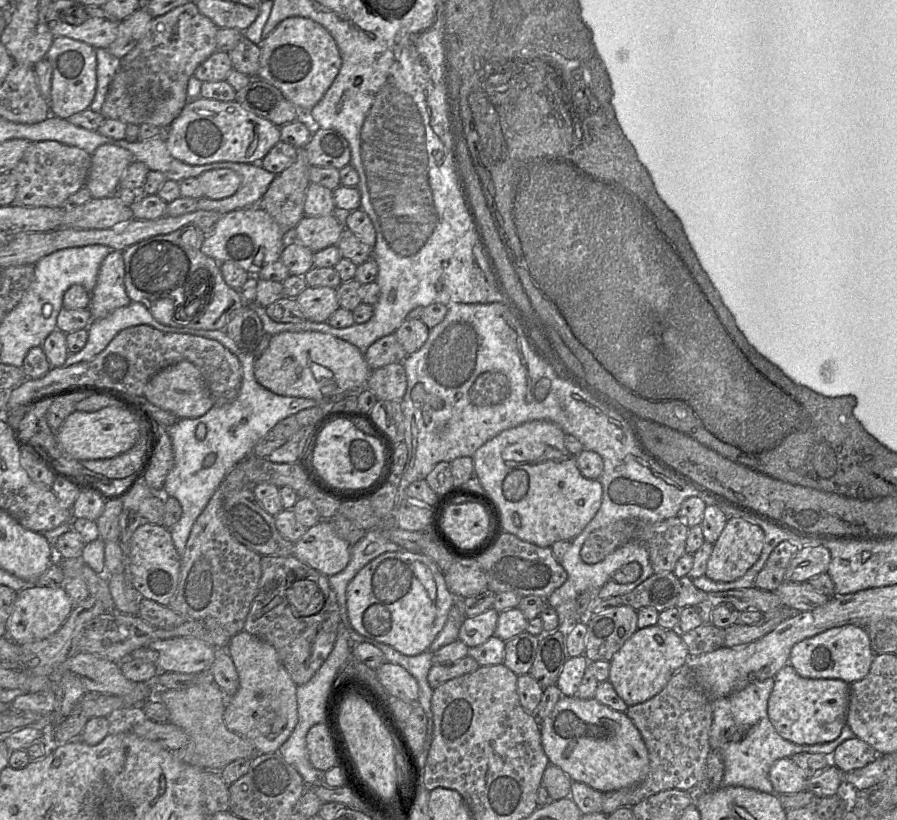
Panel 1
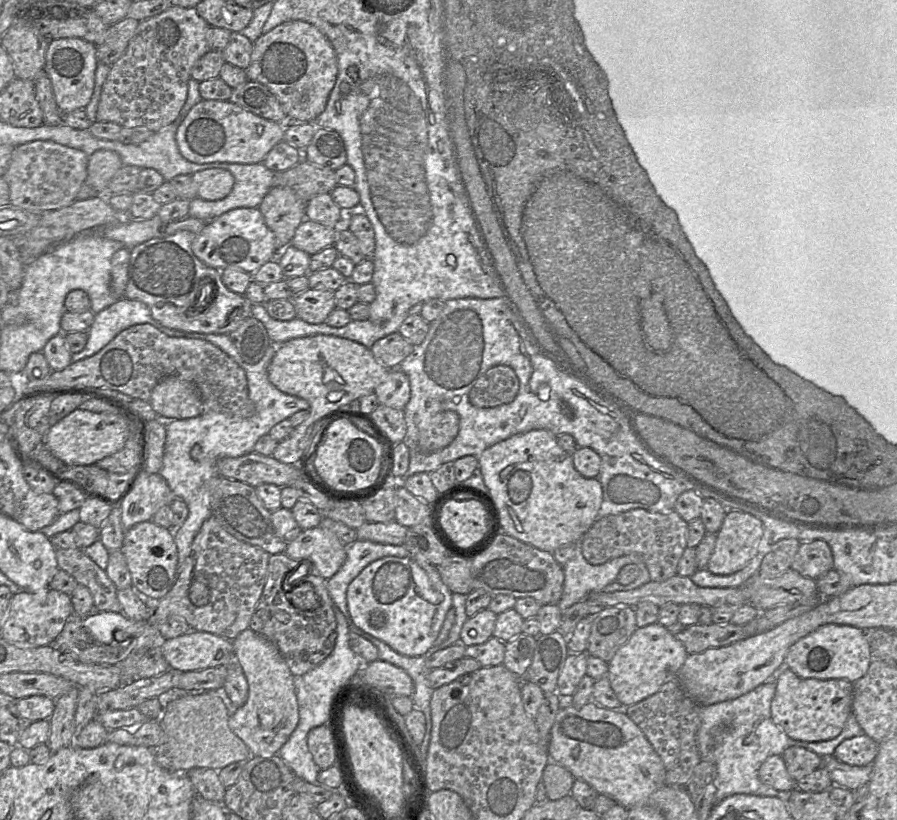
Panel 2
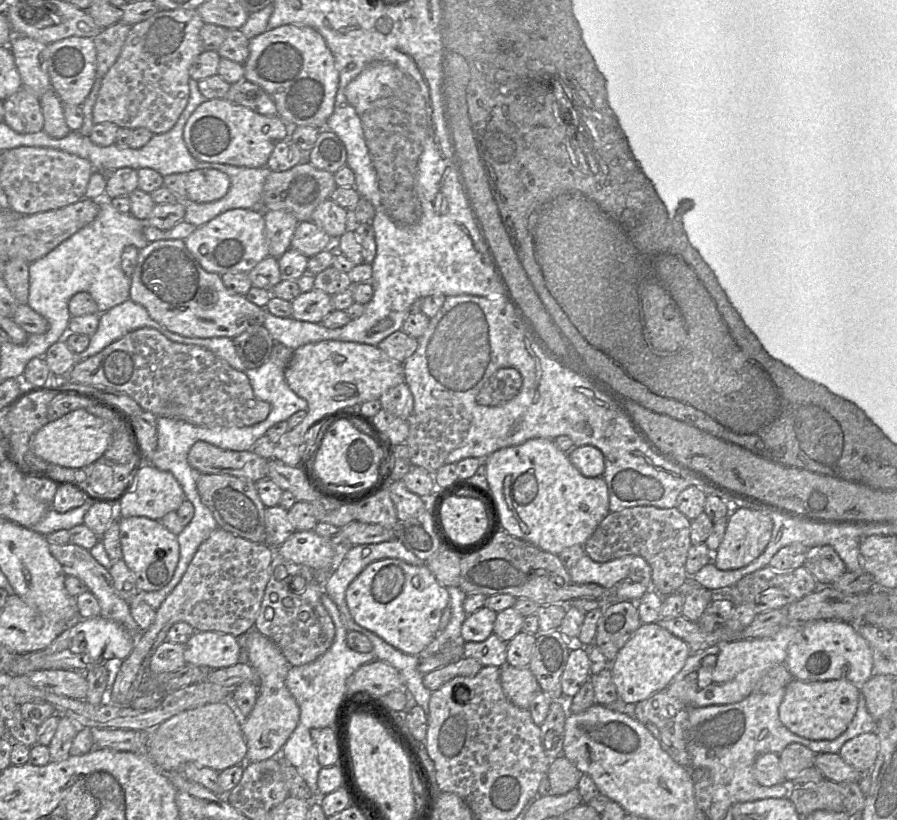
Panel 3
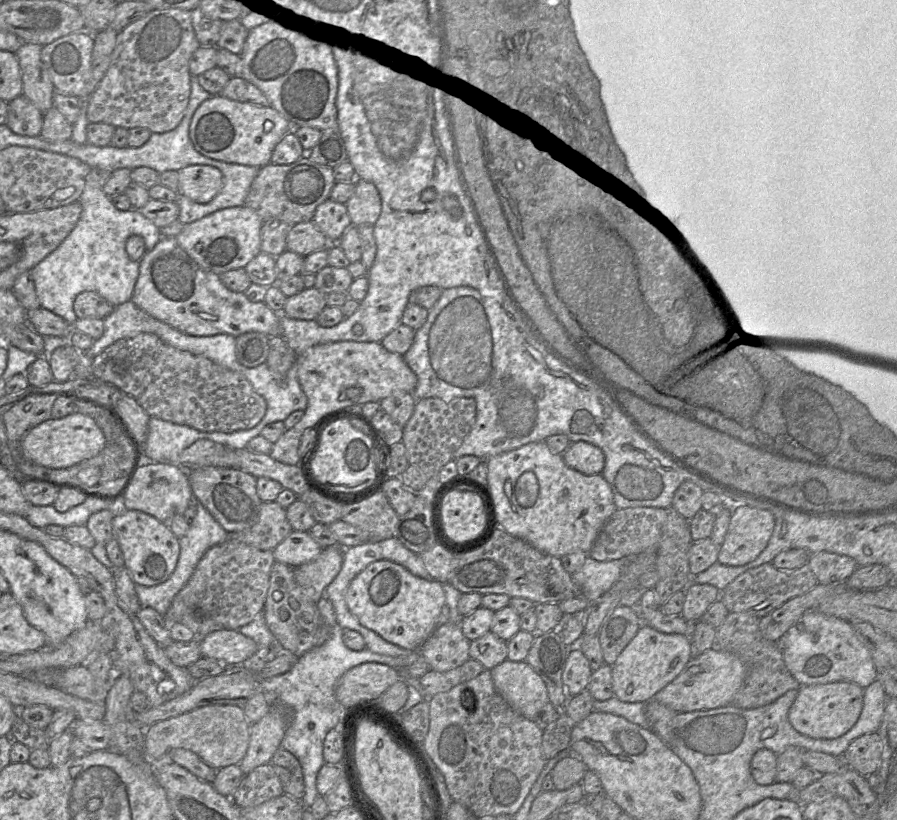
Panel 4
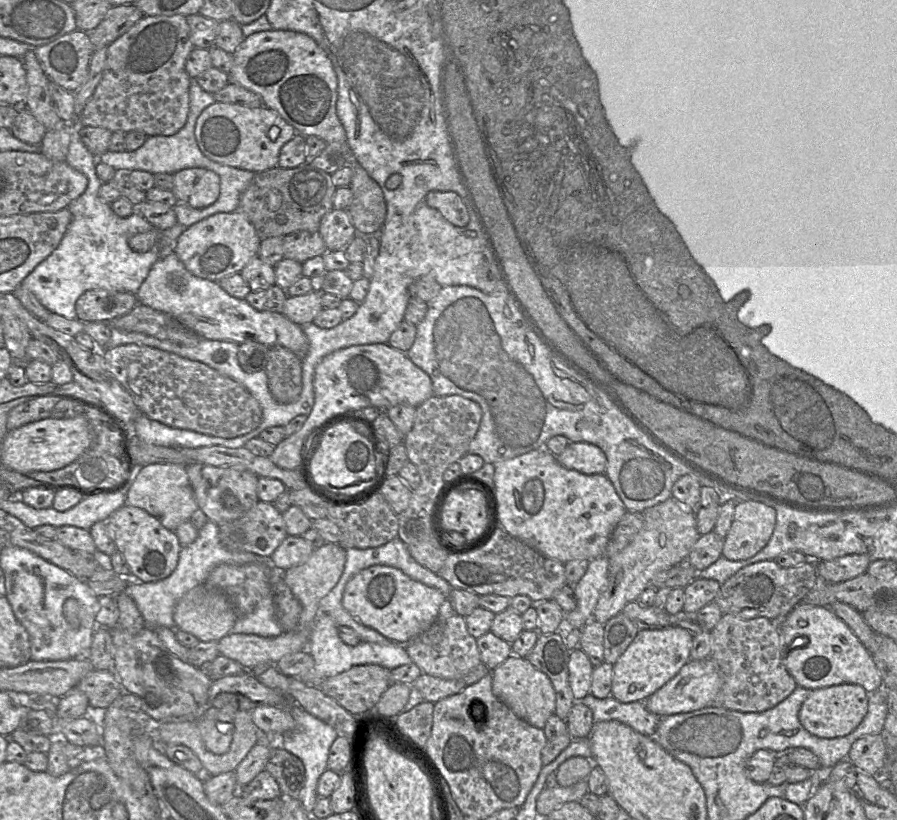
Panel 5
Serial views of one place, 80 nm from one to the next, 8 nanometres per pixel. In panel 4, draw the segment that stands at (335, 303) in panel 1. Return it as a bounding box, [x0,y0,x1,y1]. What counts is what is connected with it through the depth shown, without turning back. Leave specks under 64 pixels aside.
[284,288,326,320]

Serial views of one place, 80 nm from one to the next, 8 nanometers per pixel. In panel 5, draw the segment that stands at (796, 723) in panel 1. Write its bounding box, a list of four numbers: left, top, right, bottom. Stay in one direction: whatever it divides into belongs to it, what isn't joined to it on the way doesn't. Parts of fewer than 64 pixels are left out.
[799,683,868,738]

